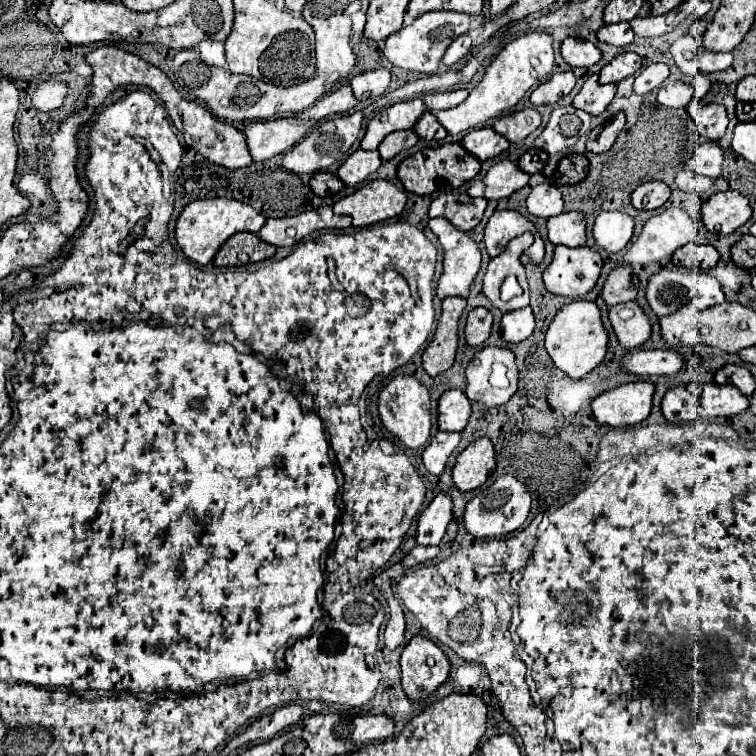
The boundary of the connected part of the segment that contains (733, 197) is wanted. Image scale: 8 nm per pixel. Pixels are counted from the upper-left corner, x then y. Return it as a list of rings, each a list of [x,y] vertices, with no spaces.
[[[717,192],[701,206],[701,218],[709,232],[733,234],[751,218],[749,200],[739,192]]]

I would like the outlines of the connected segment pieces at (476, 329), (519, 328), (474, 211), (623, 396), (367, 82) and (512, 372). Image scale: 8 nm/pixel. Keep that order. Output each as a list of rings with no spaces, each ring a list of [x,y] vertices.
[[[473,308],[467,316],[467,326],[465,326],[467,344],[481,346],[491,334],[491,324],[493,324],[493,316],[487,308]]]
[[[529,306],[523,310],[509,312],[501,318],[501,336],[505,342],[511,342],[511,344],[517,344],[529,338],[533,334],[533,328],[535,328],[535,318]]]
[[[457,192],[455,194],[441,194],[439,198],[435,198],[431,202],[429,218],[443,216],[453,226],[461,228],[463,232],[469,232],[481,222],[485,206],[487,206],[487,200],[471,198],[467,194],[457,194]]]
[[[631,382],[617,386],[591,402],[595,420],[605,426],[633,426],[651,412],[655,386],[651,382]]]
[[[379,68],[379,70],[371,70],[371,72],[363,72],[359,76],[353,76],[351,88],[353,88],[353,94],[357,96],[357,100],[365,102],[365,100],[383,96],[385,90],[389,88],[389,80],[391,80],[389,70]]]
[[[483,348],[469,362],[465,396],[485,406],[507,404],[517,392],[517,364],[509,348]]]

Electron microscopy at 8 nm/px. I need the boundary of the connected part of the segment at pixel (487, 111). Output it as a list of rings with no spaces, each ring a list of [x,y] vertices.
[[[545,32],[523,34],[521,38],[509,42],[495,56],[495,60],[485,70],[483,80],[479,82],[479,86],[475,90],[471,90],[471,94],[467,96],[465,102],[461,102],[459,106],[455,106],[451,110],[435,112],[435,118],[441,122],[441,126],[449,134],[461,134],[465,130],[473,130],[473,128],[485,124],[487,120],[501,116],[505,110],[513,108],[523,98],[523,94],[533,84],[545,80],[551,74],[551,70],[553,70],[553,38]]]

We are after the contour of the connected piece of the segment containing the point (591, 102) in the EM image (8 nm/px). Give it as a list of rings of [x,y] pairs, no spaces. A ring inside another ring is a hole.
[[[593,74],[583,88],[579,90],[579,94],[573,98],[573,106],[579,110],[589,112],[591,116],[599,116],[605,112],[605,108],[609,106],[609,102],[615,96],[615,84],[599,84],[597,74]]]

